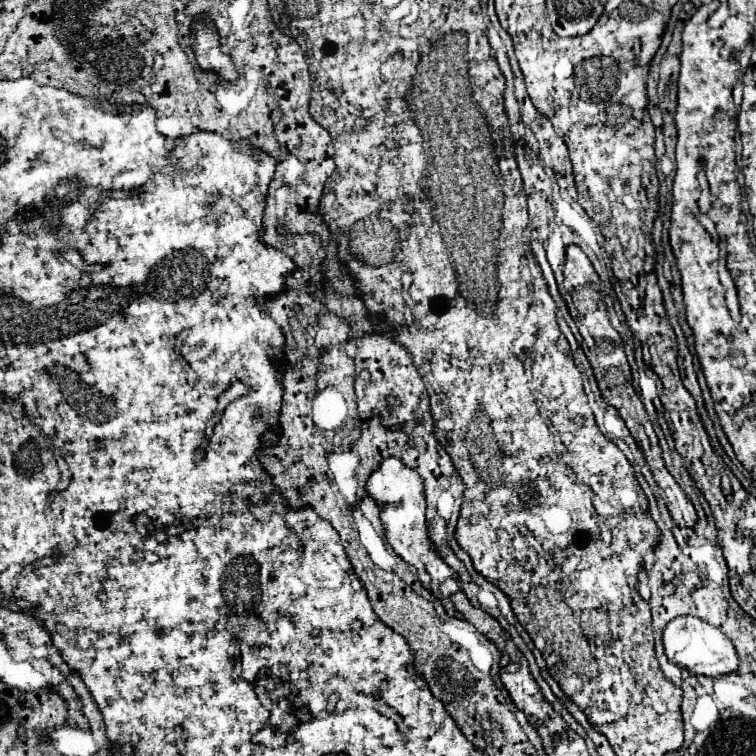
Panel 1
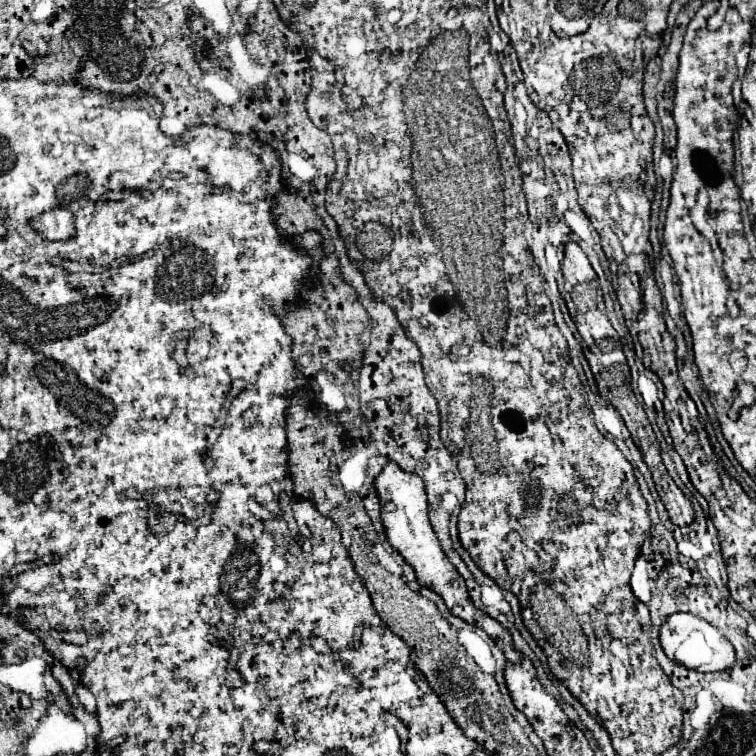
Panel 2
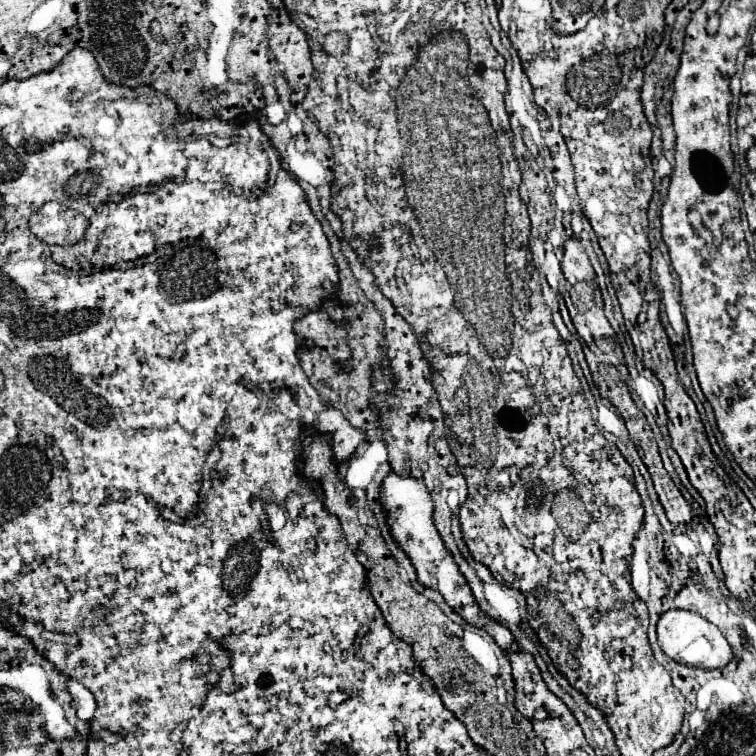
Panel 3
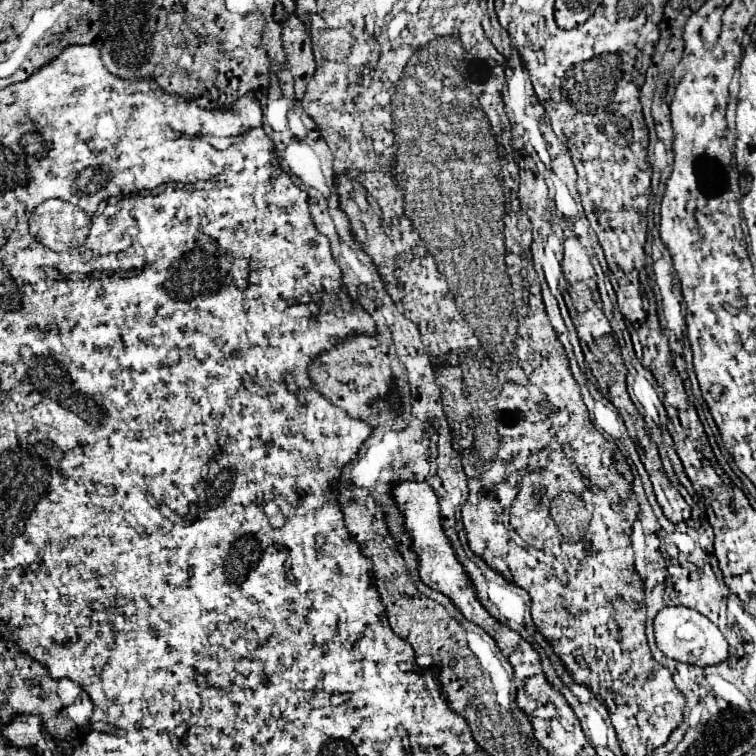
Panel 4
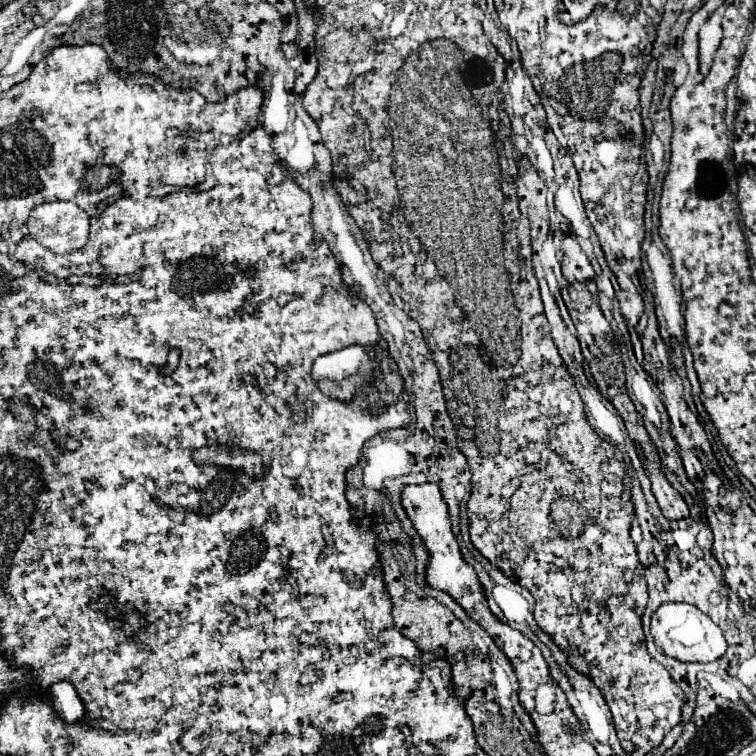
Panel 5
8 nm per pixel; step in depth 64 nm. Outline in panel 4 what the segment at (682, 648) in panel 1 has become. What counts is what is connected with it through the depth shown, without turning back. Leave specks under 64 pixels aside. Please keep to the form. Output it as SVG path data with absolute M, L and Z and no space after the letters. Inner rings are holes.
M668 606L658 612L654 620L656 644L658 648L672 660L694 664L694 666L716 666L728 658L728 642L706 616L692 608L684 606Z

